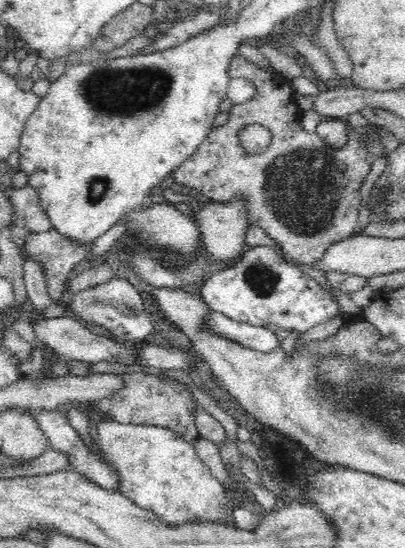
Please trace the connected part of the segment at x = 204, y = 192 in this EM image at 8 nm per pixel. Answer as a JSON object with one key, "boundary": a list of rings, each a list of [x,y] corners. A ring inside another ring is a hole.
{"boundary":[[[238,52],[232,56],[228,68],[230,79],[246,78],[256,87],[252,100],[244,104],[234,104],[229,110],[228,121],[223,126],[214,127],[196,152],[185,160],[174,172],[170,172],[174,182],[182,186],[195,188],[195,195],[210,198],[215,202],[230,202],[232,198],[241,196],[245,200],[247,221],[252,226],[260,226],[268,237],[276,241],[284,254],[286,262],[314,264],[325,255],[327,248],[334,243],[350,238],[358,229],[358,217],[363,215],[360,188],[370,172],[374,157],[367,153],[365,140],[371,137],[378,141],[378,133],[374,127],[349,127],[348,142],[344,148],[332,148],[318,135],[317,131],[306,131],[301,124],[303,111],[298,107],[290,80],[272,68],[260,68],[258,64],[248,62]],[[248,123],[258,123],[270,130],[272,142],[266,152],[248,154],[240,144],[239,130]]]}

